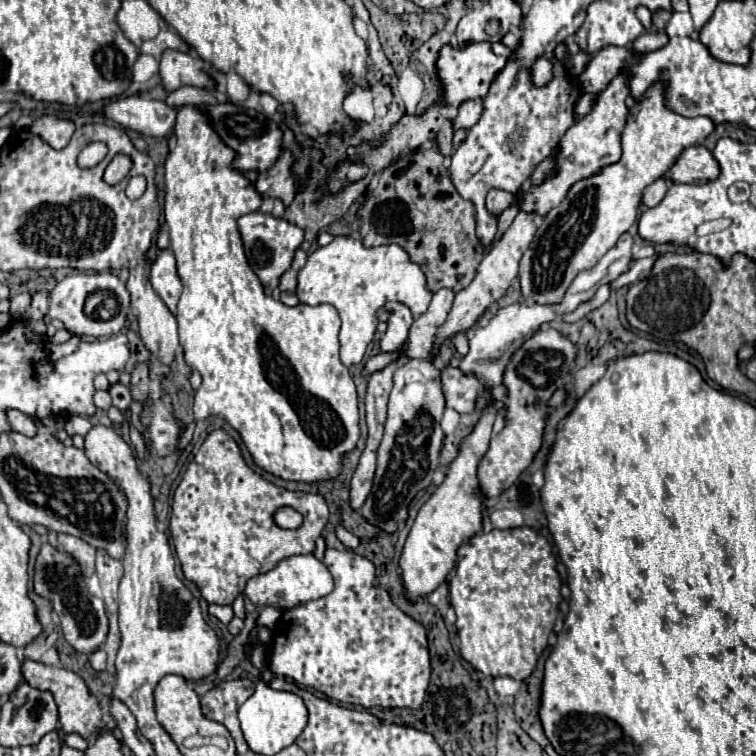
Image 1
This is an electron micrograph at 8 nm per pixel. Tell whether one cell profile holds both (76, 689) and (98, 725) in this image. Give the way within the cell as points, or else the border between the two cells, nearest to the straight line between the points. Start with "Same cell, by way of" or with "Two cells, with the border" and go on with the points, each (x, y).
Same cell, by way of (90, 705)

